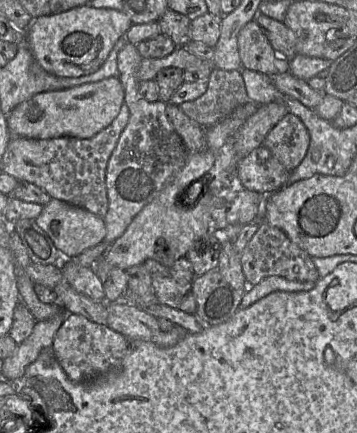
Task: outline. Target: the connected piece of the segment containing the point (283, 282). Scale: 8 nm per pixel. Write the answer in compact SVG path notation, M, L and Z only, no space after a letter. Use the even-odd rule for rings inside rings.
M270 276L263 279L254 286L249 286L244 293L239 309L245 309L253 303L276 291L301 292L309 291L315 285L315 282L291 281L279 276Z

